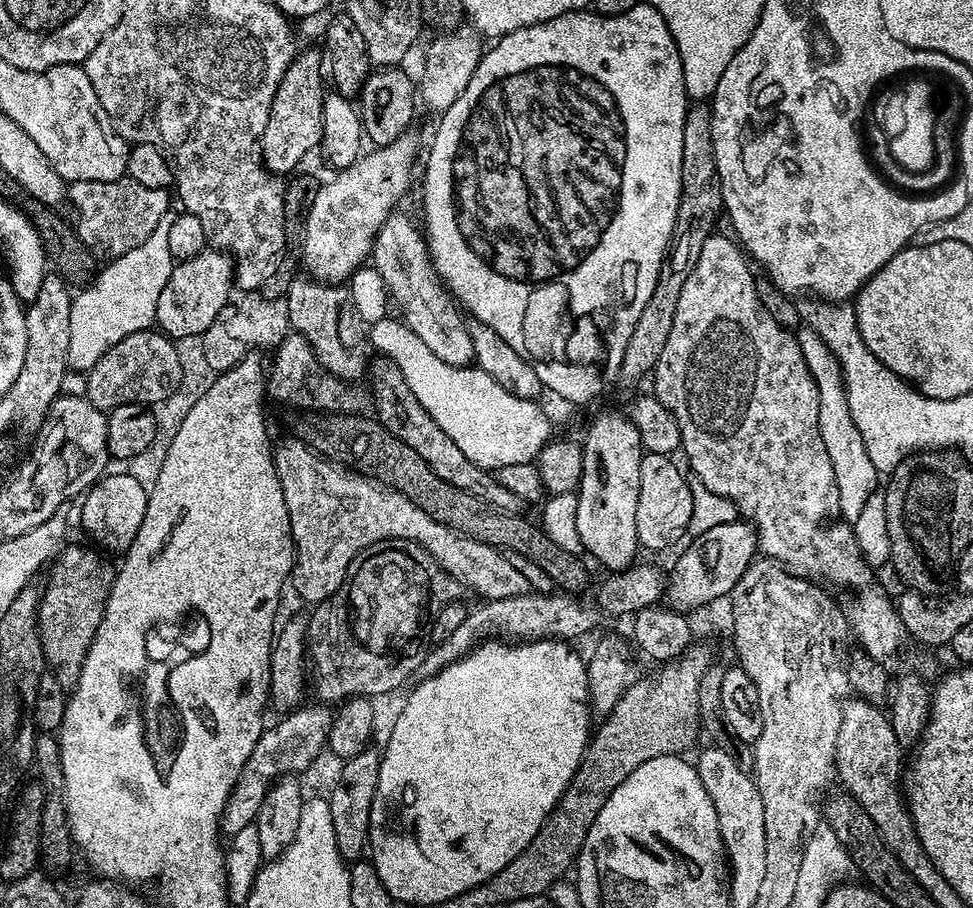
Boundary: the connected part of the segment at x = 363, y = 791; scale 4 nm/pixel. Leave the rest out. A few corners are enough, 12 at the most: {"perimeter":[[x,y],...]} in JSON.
{"perimeter":[[381,749],[343,761],[326,799],[340,857],[369,847]]}

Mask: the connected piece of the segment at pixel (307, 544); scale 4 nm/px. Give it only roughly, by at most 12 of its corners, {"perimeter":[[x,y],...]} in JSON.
{"perimeter":[[291,434],[275,445],[309,605],[356,555],[415,540],[485,601],[523,596],[501,549]]}

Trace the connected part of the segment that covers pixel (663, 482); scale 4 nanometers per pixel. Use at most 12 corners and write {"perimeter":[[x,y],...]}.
{"perimeter":[[669,456],[639,464],[635,532],[662,550],[687,531],[693,496]]}

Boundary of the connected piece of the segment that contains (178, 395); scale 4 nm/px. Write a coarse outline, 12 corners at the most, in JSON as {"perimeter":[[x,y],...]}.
{"perimeter":[[203,335],[173,341],[182,378],[152,404],[155,438],[109,463],[152,492],[174,434],[218,373]]}

